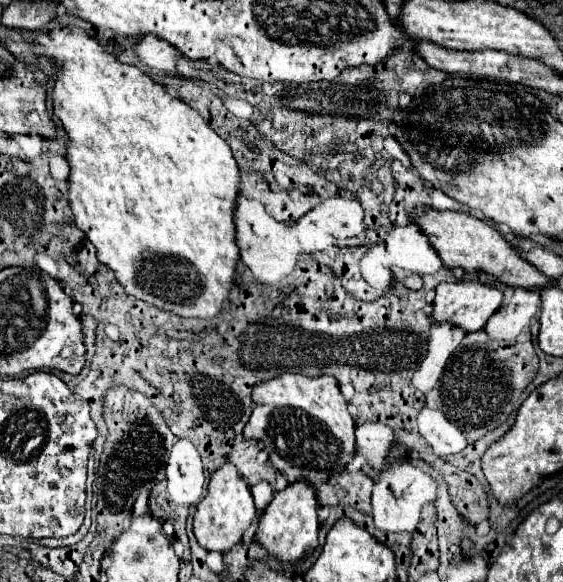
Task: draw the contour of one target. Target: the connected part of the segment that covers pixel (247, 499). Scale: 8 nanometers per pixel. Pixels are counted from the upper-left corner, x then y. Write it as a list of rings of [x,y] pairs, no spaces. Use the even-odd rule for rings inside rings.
[[[225,462],[215,472],[211,472],[207,496],[197,504],[193,534],[205,550],[215,550],[215,552],[225,554],[237,542],[241,542],[243,532],[249,528],[253,516],[255,516],[255,504],[253,504],[253,496],[247,482],[241,478],[241,474],[235,470],[233,464]]]

